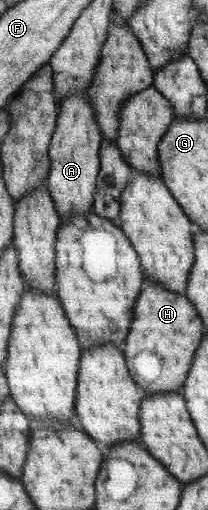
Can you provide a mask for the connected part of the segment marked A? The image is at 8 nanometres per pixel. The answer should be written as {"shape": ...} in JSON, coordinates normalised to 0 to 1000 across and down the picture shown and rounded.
{"shape":[[[341,184],[288,198],[236,284],[240,333],[221,351],[221,375],[284,429],[327,433],[346,420],[423,422],[442,414],[476,335],[476,294],[490,269],[457,239],[452,222],[413,196],[413,184]]]}

